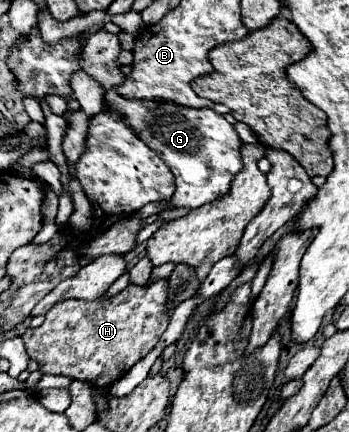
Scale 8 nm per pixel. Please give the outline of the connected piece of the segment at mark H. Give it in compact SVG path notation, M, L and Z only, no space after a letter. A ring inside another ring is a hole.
M157 280L147 286L129 284L119 294L111 298L97 298L91 302L69 298L57 302L47 314L45 322L39 328L29 328L21 338L25 342L27 354L31 360L39 362L39 370L43 374L61 374L71 380L89 382L93 388L109 388L115 384L129 368L133 368L141 358L145 358L159 342L161 334L169 324L169 308L167 308L167 280Z

